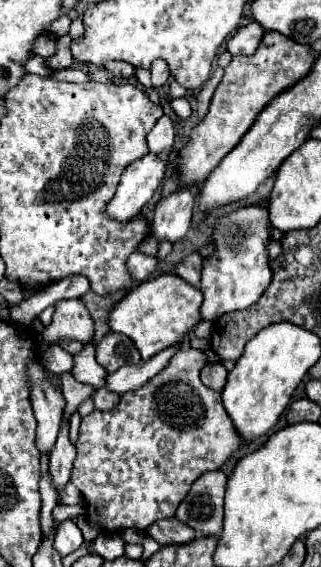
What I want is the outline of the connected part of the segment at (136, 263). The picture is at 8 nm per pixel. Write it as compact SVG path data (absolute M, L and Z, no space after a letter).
M134 252L128 258L128 270L130 270L134 280L150 278L156 272L156 268L158 268L158 258L154 258L154 256L146 256L142 252Z

